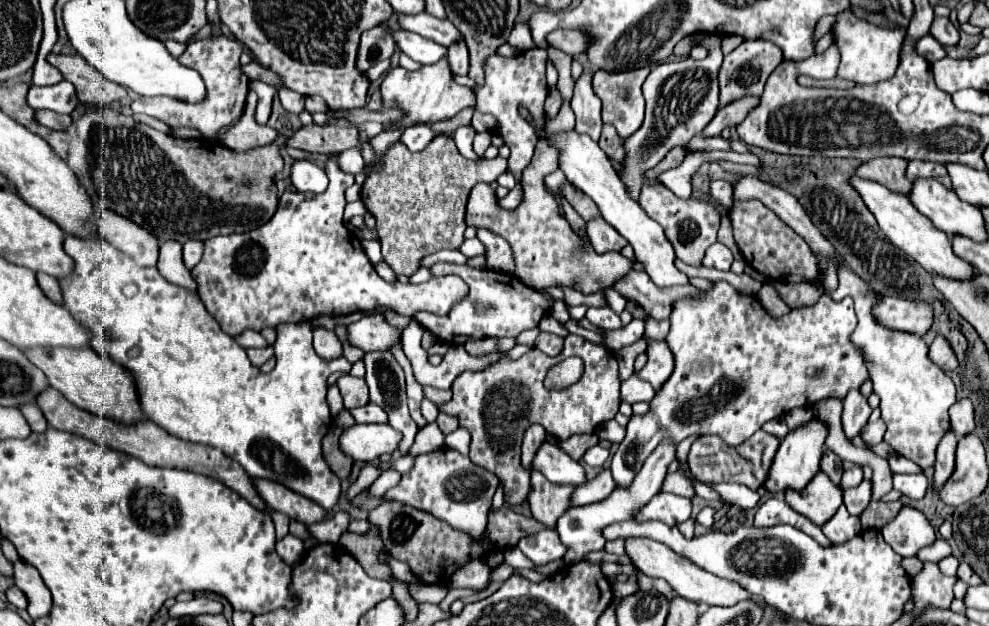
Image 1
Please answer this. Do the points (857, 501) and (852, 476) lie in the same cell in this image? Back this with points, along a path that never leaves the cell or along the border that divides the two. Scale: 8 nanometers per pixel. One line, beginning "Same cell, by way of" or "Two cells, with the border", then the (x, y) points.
Two cells, with the border (843, 491), (846, 490), (846, 488), (859, 486), (863, 482), (863, 480)

